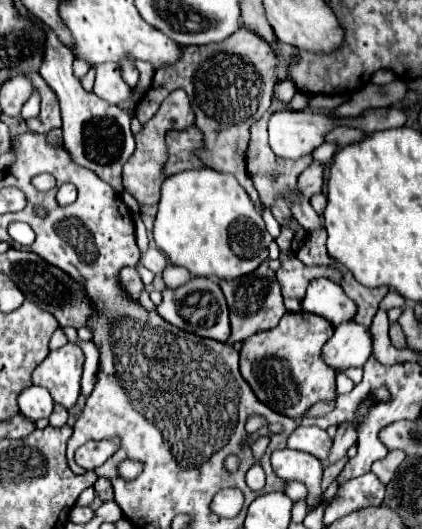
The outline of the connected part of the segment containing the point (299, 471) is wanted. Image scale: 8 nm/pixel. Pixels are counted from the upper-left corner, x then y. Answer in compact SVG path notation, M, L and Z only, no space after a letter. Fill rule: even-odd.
M290 448L276 450L272 454L272 468L282 480L298 480L308 488L310 494L310 506L316 506L320 502L320 478L322 478L322 464L318 458L296 452Z

